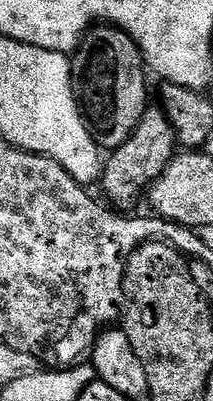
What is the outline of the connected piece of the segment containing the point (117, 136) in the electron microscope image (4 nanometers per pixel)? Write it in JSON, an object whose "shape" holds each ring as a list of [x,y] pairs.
{"shape":[[[96,25],[84,36],[82,46],[74,55],[74,86],[88,126],[92,128],[101,148],[115,149],[130,141],[150,106],[148,79],[150,71],[145,64],[144,54],[140,51],[139,43],[134,42],[127,31],[115,25]]]}

